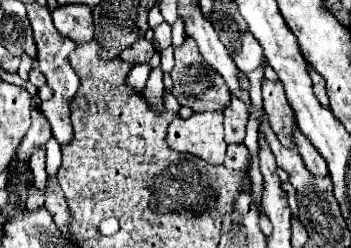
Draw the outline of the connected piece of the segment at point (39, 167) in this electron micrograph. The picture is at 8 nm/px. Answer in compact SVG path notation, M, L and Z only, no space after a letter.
M39 147L39 149L33 153L29 165L31 165L33 179L35 179L33 185L35 185L37 189L45 189L45 177L47 177L47 171L45 171L45 147Z

